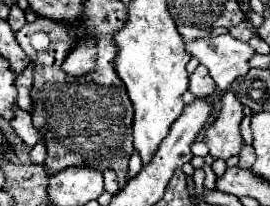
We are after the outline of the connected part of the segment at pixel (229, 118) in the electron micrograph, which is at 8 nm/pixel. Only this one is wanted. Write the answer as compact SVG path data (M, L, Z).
M225 91L221 97L221 111L211 123L209 129L205 129L203 143L209 147L209 153L215 159L229 159L231 155L237 155L243 137L239 133L239 123L243 119L243 107L235 99L231 91Z

